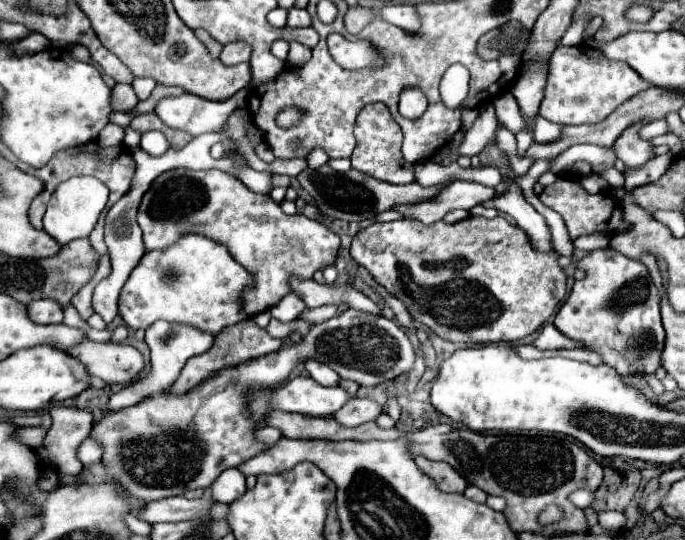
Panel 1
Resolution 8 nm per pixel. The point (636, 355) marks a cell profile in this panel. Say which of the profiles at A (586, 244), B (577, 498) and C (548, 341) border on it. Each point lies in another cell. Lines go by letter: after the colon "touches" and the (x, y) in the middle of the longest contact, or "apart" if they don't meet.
A: touches (598, 248)
B: apart
C: touches (566, 334)

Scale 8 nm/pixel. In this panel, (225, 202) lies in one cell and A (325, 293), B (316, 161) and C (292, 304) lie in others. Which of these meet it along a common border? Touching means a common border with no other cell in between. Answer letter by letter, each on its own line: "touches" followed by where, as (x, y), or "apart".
A: touches (298, 277)
B: apart
C: touches (279, 300)

